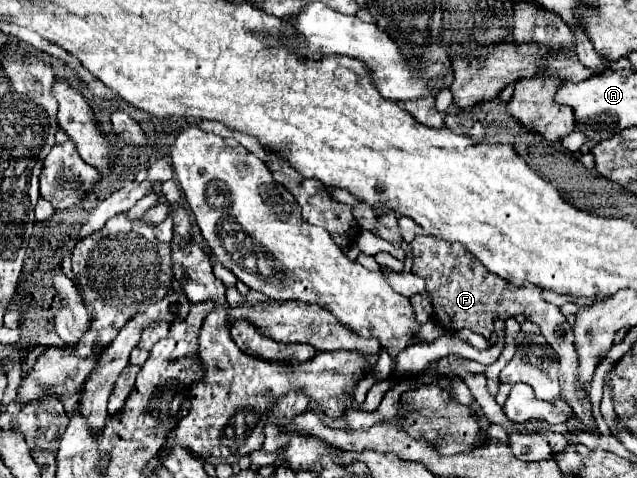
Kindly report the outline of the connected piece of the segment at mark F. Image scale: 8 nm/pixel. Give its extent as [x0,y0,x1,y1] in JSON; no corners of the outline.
[412,236,576,396]

